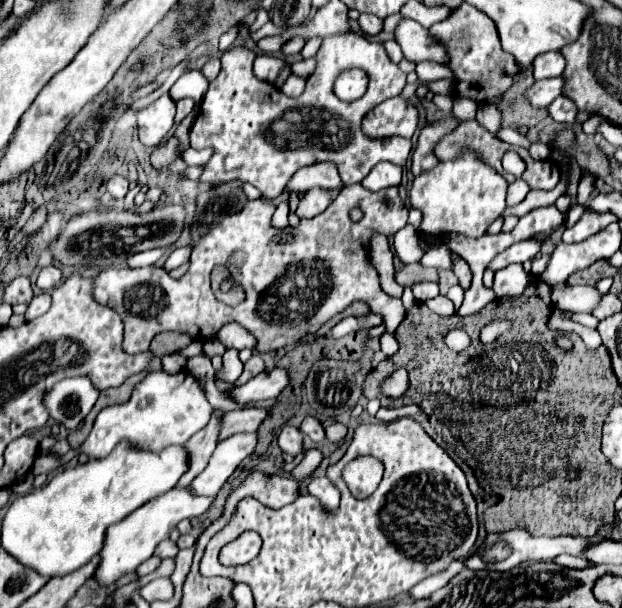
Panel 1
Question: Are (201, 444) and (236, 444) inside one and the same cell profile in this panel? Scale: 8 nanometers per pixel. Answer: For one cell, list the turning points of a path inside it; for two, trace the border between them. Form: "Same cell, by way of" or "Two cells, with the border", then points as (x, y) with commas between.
Two cells, with the border (189, 487), (192, 480), (198, 474), (201, 474), (208, 465), (209, 459), (214, 453), (219, 440)

